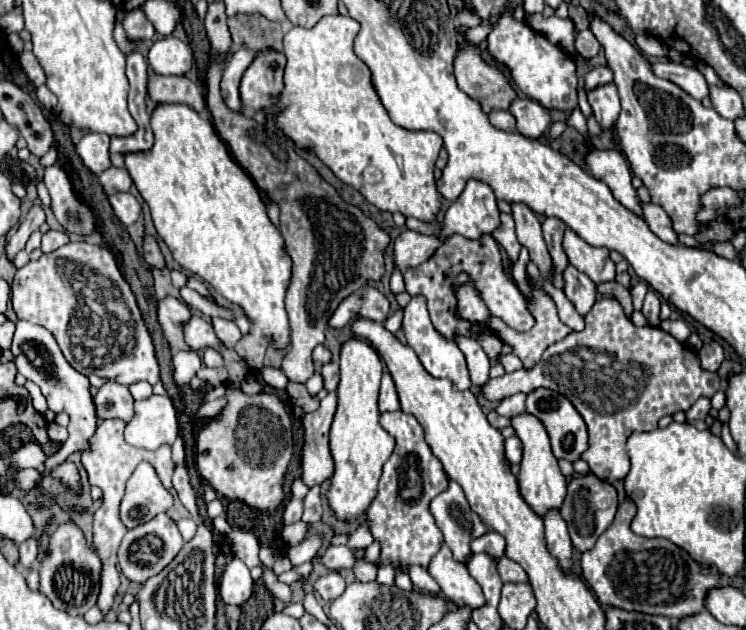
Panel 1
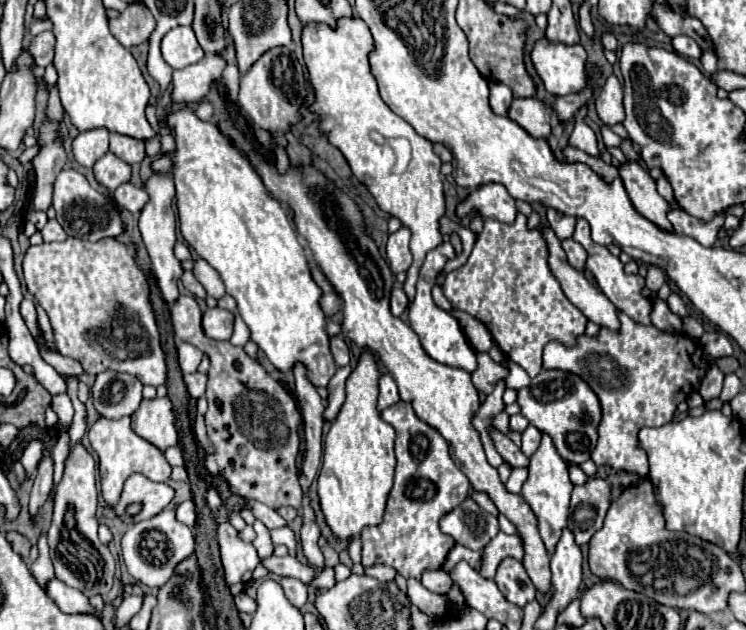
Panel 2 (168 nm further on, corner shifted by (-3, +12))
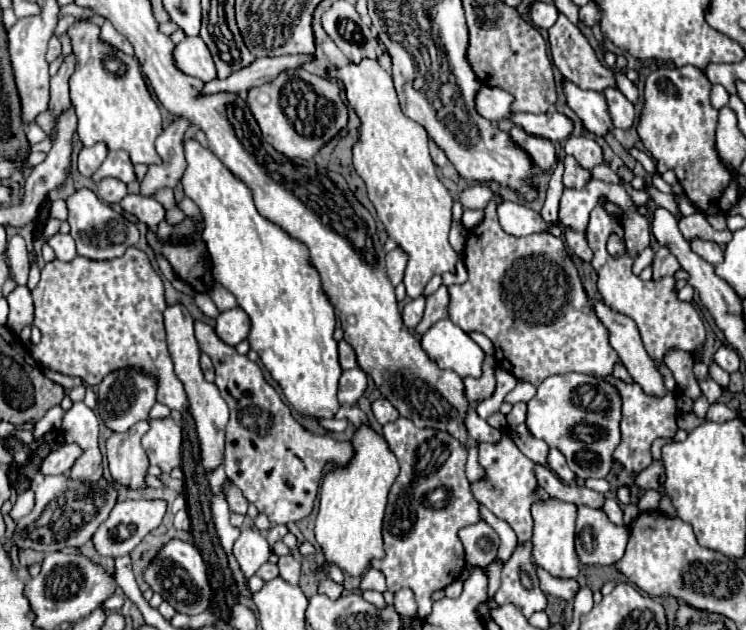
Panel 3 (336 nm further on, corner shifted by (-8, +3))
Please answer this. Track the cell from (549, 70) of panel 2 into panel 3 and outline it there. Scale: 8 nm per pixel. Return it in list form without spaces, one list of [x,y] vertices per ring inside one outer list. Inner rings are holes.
[[[565,81],[565,95],[567,105],[577,113],[587,131],[597,137],[605,137],[613,131],[613,121],[607,109],[605,95],[597,91],[583,91],[577,85],[571,85],[571,81]]]

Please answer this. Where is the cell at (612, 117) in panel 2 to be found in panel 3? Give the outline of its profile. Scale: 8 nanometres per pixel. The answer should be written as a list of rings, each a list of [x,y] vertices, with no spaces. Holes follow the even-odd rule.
[[[607,89],[605,97],[607,97],[607,103],[609,103],[609,113],[611,113],[613,125],[617,129],[629,129],[635,121],[635,107],[617,89]]]

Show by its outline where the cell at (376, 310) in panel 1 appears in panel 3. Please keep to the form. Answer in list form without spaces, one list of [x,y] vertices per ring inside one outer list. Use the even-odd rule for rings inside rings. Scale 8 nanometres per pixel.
[[[419,297],[415,301],[409,301],[403,309],[403,323],[413,329],[421,319],[423,319],[423,311],[425,311],[425,297]]]

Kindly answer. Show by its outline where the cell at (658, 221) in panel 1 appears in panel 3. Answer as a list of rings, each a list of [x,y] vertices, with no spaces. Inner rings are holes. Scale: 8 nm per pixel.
[[[693,239],[691,241],[691,249],[703,257],[705,261],[709,261],[711,265],[717,265],[719,261],[723,261],[723,249],[713,243],[713,241],[703,241],[703,239]]]

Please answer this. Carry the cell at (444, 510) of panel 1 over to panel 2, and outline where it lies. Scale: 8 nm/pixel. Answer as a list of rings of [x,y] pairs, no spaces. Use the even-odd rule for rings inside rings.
[[[470,496],[440,518],[440,528],[470,550],[482,550],[500,530],[498,518],[480,508]]]

